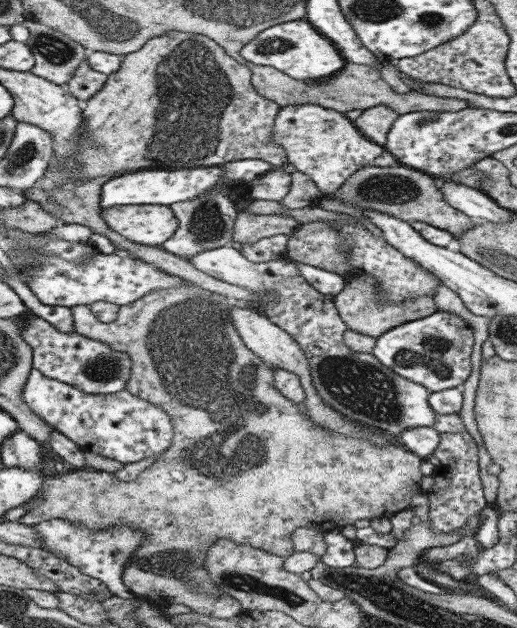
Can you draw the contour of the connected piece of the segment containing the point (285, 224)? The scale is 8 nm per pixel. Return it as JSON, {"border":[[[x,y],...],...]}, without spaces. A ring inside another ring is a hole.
{"border":[[[239,211],[233,225],[232,241],[248,244],[278,234],[292,235],[301,223],[288,214],[255,215]]]}

